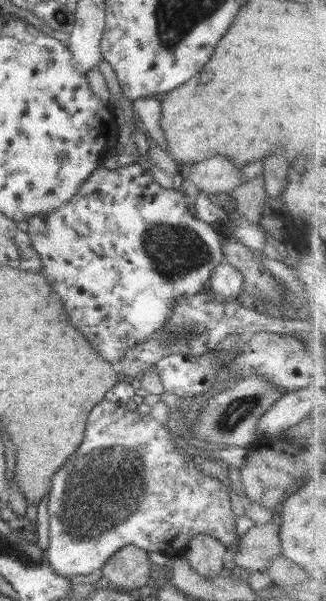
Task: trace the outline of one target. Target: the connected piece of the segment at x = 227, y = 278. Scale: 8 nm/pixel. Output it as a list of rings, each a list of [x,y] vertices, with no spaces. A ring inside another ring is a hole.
[[[222,262],[213,269],[207,290],[218,297],[241,299],[244,283],[243,275],[239,274],[233,265]]]

